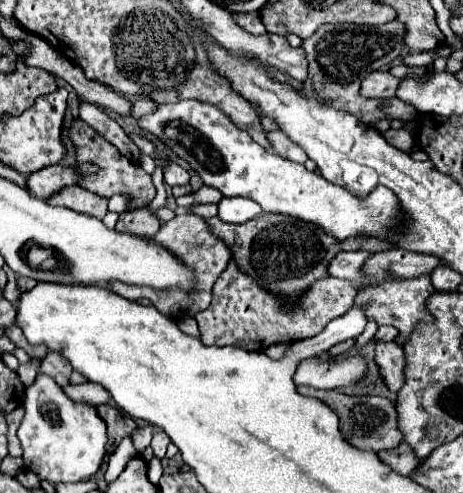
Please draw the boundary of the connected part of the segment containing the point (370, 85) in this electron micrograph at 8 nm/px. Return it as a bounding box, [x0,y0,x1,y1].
[360,71,398,99]

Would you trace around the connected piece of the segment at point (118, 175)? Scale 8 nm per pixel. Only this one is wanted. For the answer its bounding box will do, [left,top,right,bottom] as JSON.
[70,119,156,211]

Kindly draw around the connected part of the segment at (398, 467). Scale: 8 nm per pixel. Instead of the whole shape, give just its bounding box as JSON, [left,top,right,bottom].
[378,445,420,475]

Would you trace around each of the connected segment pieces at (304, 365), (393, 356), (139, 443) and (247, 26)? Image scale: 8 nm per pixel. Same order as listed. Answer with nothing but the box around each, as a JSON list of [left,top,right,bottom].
[[294,357,366,389],[376,341,406,391],[132,427,154,451],[234,11,266,35]]

